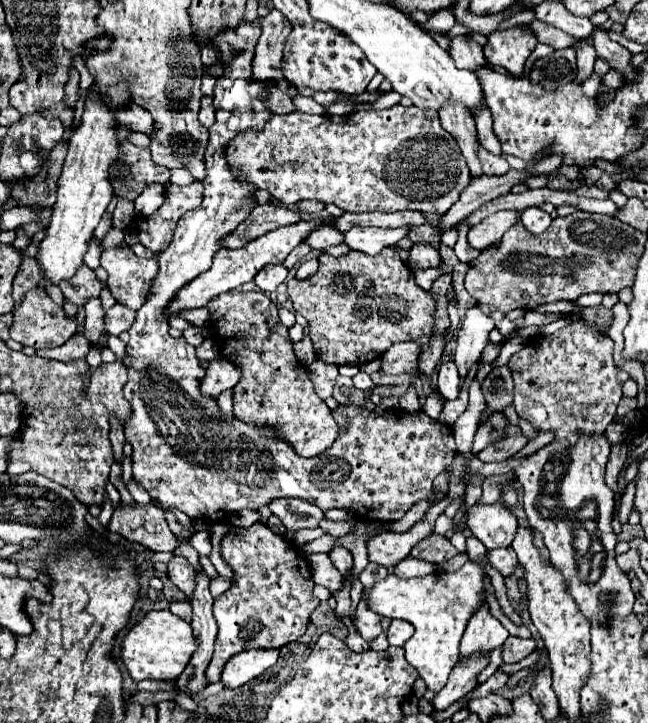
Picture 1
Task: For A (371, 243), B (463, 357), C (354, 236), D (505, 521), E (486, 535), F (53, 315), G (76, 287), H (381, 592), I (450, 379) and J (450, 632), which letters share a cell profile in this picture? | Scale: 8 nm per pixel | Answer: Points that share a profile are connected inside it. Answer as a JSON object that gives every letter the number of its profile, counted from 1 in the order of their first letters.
{"A":1,"B":2,"C":1,"D":3,"E":3,"F":4,"G":5,"H":6,"I":7,"J":6}

